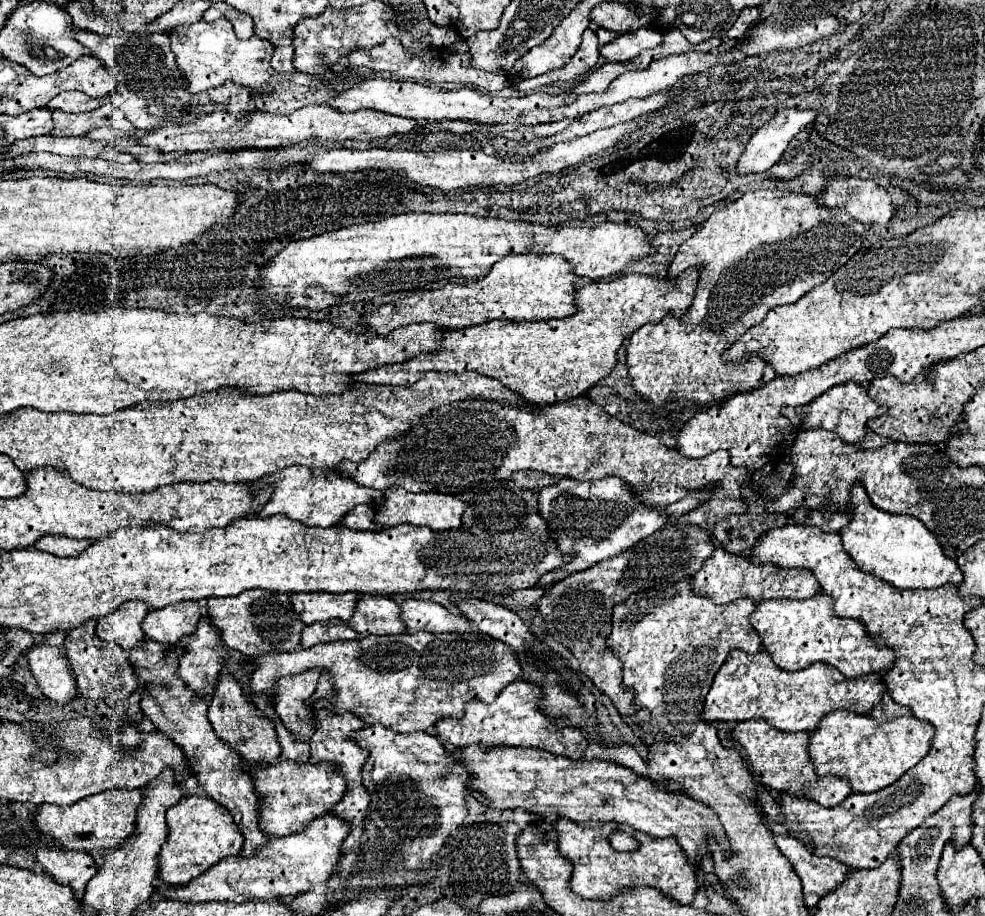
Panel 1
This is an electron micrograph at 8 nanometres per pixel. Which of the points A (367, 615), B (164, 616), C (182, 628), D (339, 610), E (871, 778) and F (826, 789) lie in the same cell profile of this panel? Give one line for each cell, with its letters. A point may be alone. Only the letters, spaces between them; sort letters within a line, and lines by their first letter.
A
B C
D
E
F

